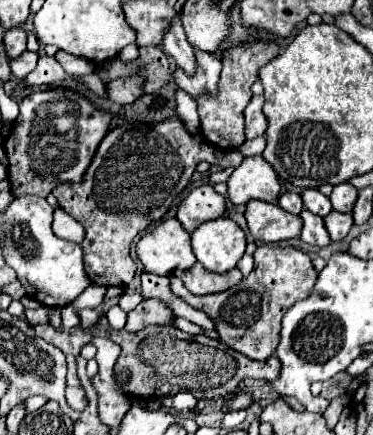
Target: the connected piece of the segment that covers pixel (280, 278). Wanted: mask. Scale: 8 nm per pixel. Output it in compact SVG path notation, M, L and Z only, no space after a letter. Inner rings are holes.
M258 246L254 252L254 262L256 270L226 292L196 296L188 288L184 288L182 281L175 276L170 278L170 288L176 296L184 298L192 308L208 314L216 326L220 340L226 342L230 348L242 352L248 358L250 352L254 352L252 360L268 360L280 344L280 328L286 310L292 308L298 300L304 300L312 294L314 282L318 280L318 272L310 256L292 246L286 248Z

